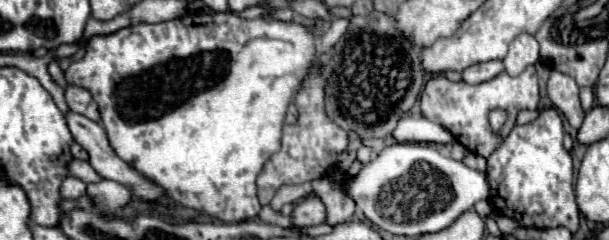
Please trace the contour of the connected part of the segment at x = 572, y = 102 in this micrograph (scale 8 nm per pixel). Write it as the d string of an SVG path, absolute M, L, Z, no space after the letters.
M554 70L548 80L548 96L550 96L552 104L564 114L564 118L570 122L572 128L582 126L584 112L580 108L578 84L570 76Z

